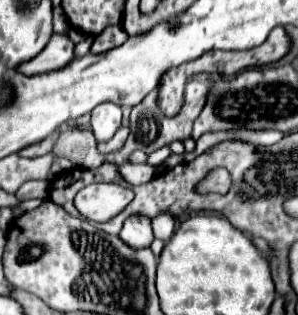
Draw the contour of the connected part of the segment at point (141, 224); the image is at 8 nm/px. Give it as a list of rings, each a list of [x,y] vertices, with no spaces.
[[[138,214],[126,218],[124,228],[122,228],[122,232],[120,232],[120,238],[122,238],[126,244],[130,244],[132,248],[150,246],[152,240],[154,240],[152,226],[150,226],[150,218],[138,216]]]

